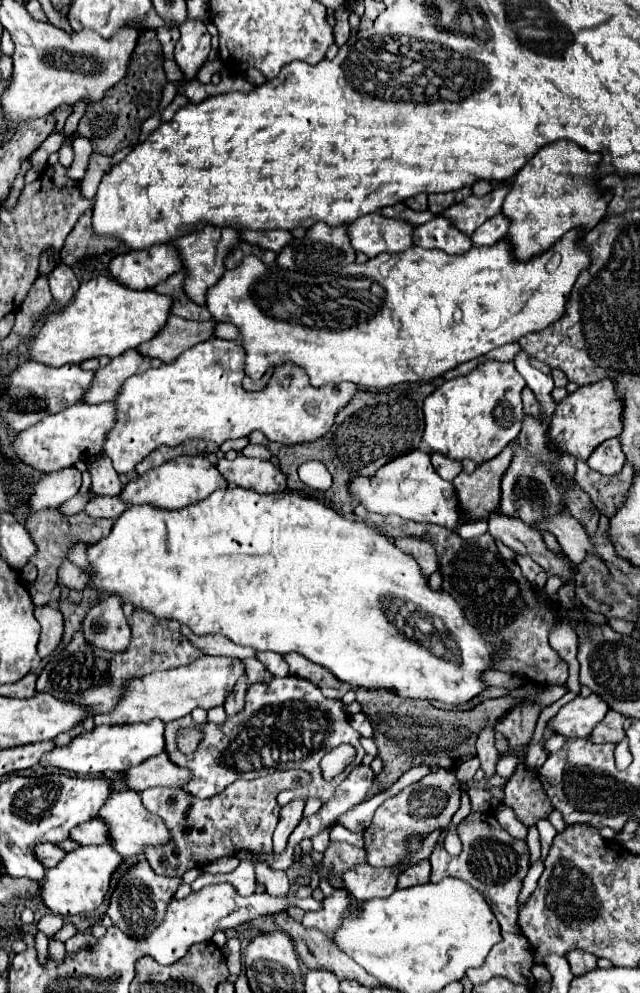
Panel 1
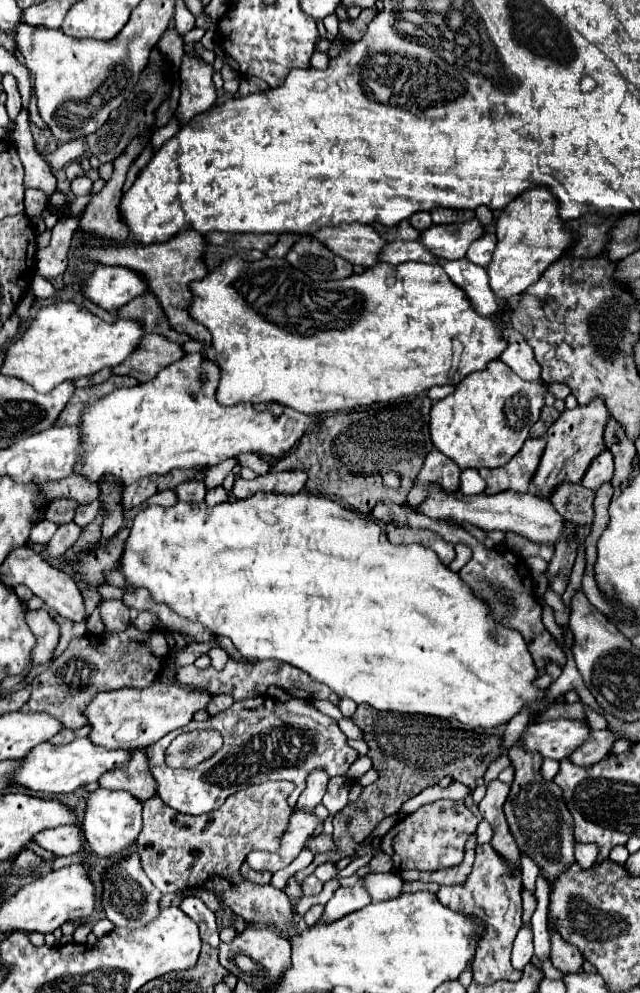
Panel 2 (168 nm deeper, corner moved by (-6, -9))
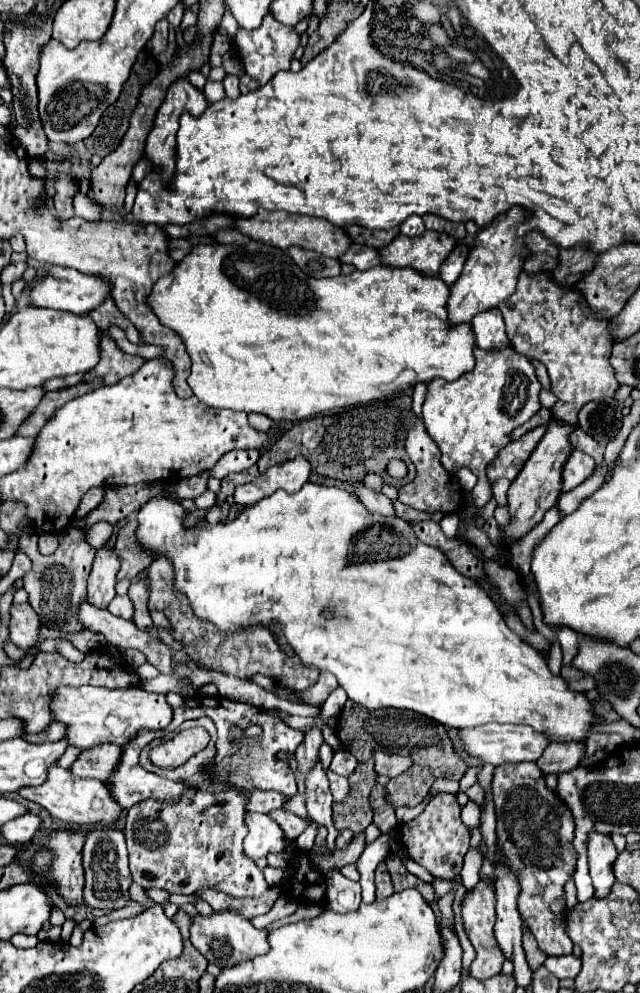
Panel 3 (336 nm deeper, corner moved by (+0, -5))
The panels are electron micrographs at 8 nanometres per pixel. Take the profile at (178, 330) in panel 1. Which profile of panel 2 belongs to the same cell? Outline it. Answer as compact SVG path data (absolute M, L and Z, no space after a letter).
M151 333L141 339L137 349L121 365L113 367L113 375L133 375L137 381L149 381L181 355L183 351L177 343L165 341L165 337Z

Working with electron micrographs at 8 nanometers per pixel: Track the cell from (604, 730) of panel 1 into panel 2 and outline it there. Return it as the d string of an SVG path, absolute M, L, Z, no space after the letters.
M609 729L591 731L589 739L583 745L579 745L567 759L573 765L579 765L579 767L587 767L587 765L599 763L609 753L613 741L615 741L615 735Z

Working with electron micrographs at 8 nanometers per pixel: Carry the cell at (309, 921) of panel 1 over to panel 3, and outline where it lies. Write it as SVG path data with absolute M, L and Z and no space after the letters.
M381 835L371 845L367 845L361 857L357 859L357 869L361 875L359 885L363 889L363 903L375 901L375 869L381 861L387 859L387 855L389 855L389 837Z

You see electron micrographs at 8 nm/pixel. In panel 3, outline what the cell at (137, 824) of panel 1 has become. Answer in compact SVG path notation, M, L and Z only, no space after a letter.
M51 767L49 777L43 785L27 787L27 789L21 789L19 793L21 793L21 797L43 805L53 817L57 817L65 823L77 825L77 827L115 825L123 813L123 807L115 801L115 797L111 797L111 791L107 789L107 785L103 781L75 777L71 771L65 771L61 767Z

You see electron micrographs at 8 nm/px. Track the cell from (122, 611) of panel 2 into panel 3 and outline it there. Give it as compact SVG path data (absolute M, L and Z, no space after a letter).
M107 545L101 547L95 555L93 569L87 585L87 601L99 609L107 609L115 597L115 575L119 571L119 559Z

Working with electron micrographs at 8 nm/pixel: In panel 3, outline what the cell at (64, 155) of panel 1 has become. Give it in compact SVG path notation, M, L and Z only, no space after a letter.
M77 193L73 199L73 207L75 207L75 215L87 219L87 221L99 221L99 211L101 207L95 205L85 193Z

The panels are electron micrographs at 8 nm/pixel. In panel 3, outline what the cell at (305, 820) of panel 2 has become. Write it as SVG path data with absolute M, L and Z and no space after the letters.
M247 813L247 827L249 827L249 833L245 837L245 853L253 861L285 851L287 837L283 829L279 829L277 821L271 819L269 815Z

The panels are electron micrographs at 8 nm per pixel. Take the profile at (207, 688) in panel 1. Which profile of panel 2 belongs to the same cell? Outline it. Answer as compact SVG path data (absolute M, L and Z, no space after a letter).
M155 681L153 685L143 689L123 687L97 693L85 707L83 715L87 717L87 723L91 727L89 739L95 745L105 749L145 749L167 733L185 727L193 719L195 711L207 707L209 699L211 695L207 691L185 691L177 685Z

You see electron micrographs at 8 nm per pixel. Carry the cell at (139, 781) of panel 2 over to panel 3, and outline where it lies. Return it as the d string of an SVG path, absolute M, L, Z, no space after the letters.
M99 745L87 751L81 751L79 759L73 763L71 773L77 777L91 777L99 781L111 781L115 765L119 765L121 747L119 745Z

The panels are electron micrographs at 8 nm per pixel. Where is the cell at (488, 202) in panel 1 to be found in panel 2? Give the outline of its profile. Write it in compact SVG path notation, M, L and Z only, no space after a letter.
M477 219L463 223L463 225L431 225L427 231L421 233L419 241L431 251L433 257L455 261L465 257L465 249L483 235L481 223Z

